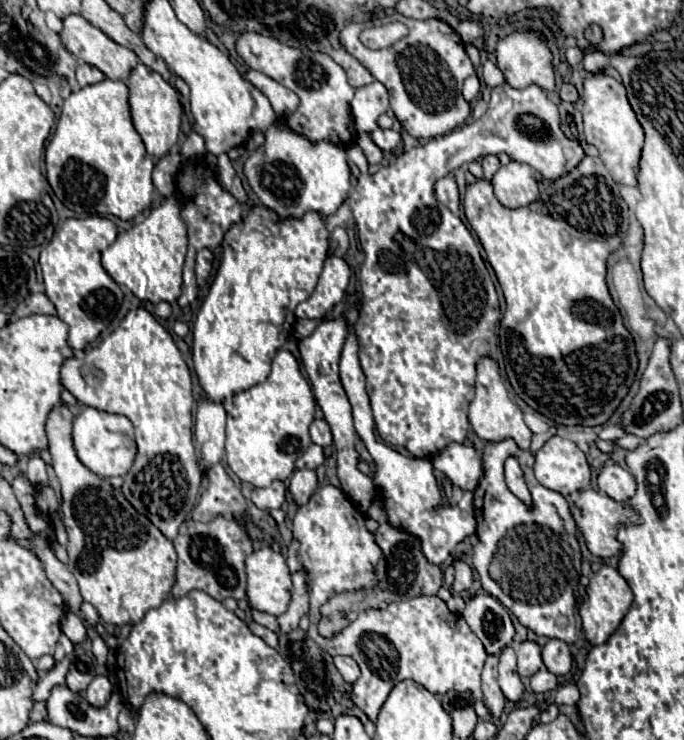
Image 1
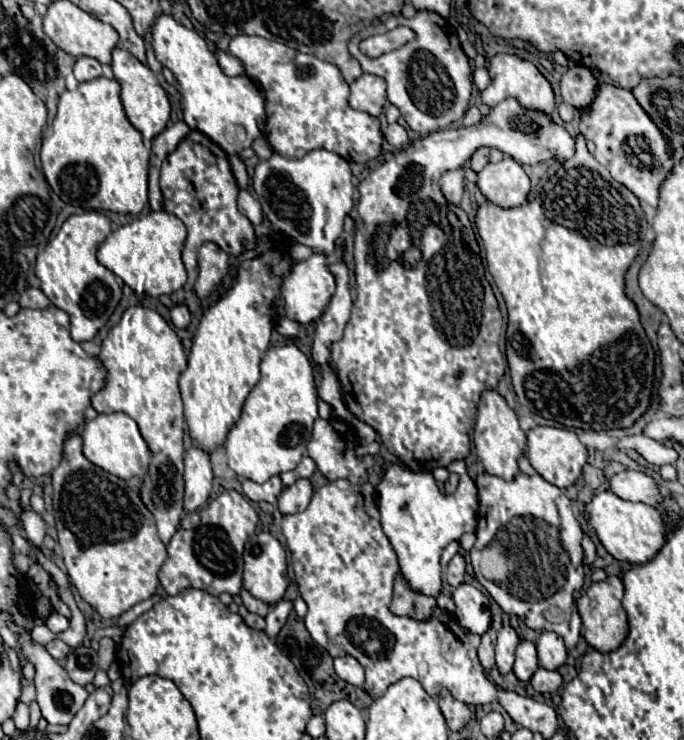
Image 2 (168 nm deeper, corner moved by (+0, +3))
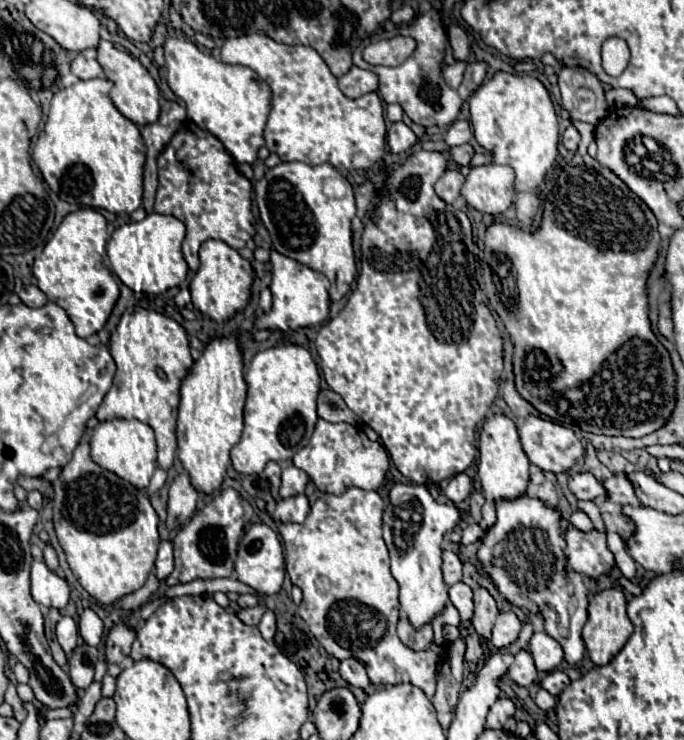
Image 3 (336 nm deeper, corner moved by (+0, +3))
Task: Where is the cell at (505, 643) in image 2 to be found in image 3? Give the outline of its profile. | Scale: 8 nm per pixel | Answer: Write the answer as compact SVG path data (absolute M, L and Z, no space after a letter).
M499 612L493 626L491 644L497 646L497 650L503 650L519 636L519 632L521 632L521 622L515 616L515 612Z

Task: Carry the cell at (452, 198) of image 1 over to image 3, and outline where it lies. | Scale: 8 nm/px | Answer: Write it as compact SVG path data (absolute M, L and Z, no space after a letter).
M447 170L447 172L441 176L441 180L437 180L435 192L437 192L437 196L441 196L441 200L445 200L447 204L455 204L455 202L459 200L459 196L461 196L459 190L461 190L463 182L465 182L465 178L463 178L463 174L461 174L459 170Z

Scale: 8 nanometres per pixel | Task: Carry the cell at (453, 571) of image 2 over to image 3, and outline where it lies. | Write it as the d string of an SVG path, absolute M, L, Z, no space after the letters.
M445 550L443 552L443 566L441 566L441 570L443 570L445 584L451 586L451 584L459 582L461 580L461 560L459 560L459 556L455 552L451 552L451 550Z

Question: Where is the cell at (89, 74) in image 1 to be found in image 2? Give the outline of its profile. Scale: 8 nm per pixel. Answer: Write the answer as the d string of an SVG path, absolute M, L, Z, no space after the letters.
M81 56L81 58L77 58L77 62L73 66L73 74L75 74L75 78L79 82L87 82L87 80L99 78L101 76L101 64L95 58Z

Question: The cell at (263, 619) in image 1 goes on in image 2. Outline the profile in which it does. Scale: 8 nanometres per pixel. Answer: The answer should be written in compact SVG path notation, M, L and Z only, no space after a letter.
M243 590L243 592L241 592L241 598L243 598L243 604L245 604L245 608L247 608L249 612L259 614L259 616L265 616L265 614L269 612L269 606L267 606L265 602L261 602L261 600L253 598L247 590Z

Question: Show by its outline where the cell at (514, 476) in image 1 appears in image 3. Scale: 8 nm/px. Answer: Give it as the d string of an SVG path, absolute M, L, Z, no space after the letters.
M493 414L481 428L479 434L479 480L485 496L483 518L479 522L481 530L489 530L495 524L495 502L499 500L515 500L523 496L529 484L529 460L521 448L519 434L515 424L501 414Z

